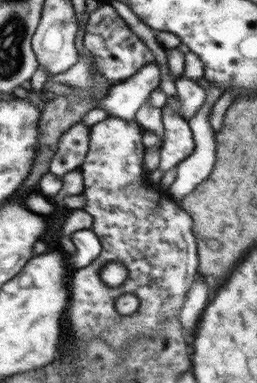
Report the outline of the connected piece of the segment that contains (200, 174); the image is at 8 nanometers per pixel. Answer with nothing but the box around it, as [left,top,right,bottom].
[168,81,224,204]

